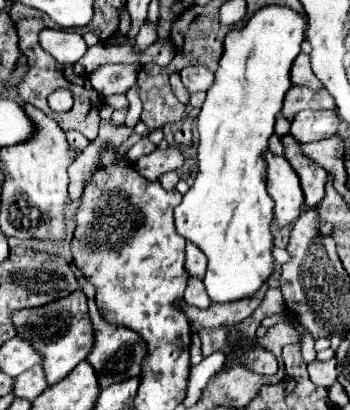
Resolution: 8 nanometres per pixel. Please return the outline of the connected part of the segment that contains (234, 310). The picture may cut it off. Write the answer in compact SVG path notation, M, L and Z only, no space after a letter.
M265 291L257 293L257 297L251 297L249 301L237 301L237 303L211 303L207 309L191 307L185 301L181 301L181 309L185 309L191 327L195 325L237 325L245 317L249 317L261 303Z

